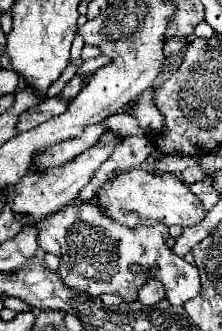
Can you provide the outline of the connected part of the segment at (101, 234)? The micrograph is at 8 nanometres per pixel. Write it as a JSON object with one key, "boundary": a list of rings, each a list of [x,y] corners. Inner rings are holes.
{"boundary":[[[96,199],[88,203],[66,205],[58,213],[36,223],[40,229],[40,247],[46,253],[60,257],[60,277],[64,285],[70,289],[86,291],[92,297],[100,297],[104,293],[120,295],[126,303],[137,300],[138,287],[146,281],[146,273],[152,273],[154,279],[164,283],[168,303],[184,305],[188,299],[200,293],[200,277],[196,265],[186,263],[178,257],[168,245],[168,227],[158,223],[154,227],[124,227],[110,217],[98,205]],[[140,265],[142,275],[136,275],[130,267]]]}

